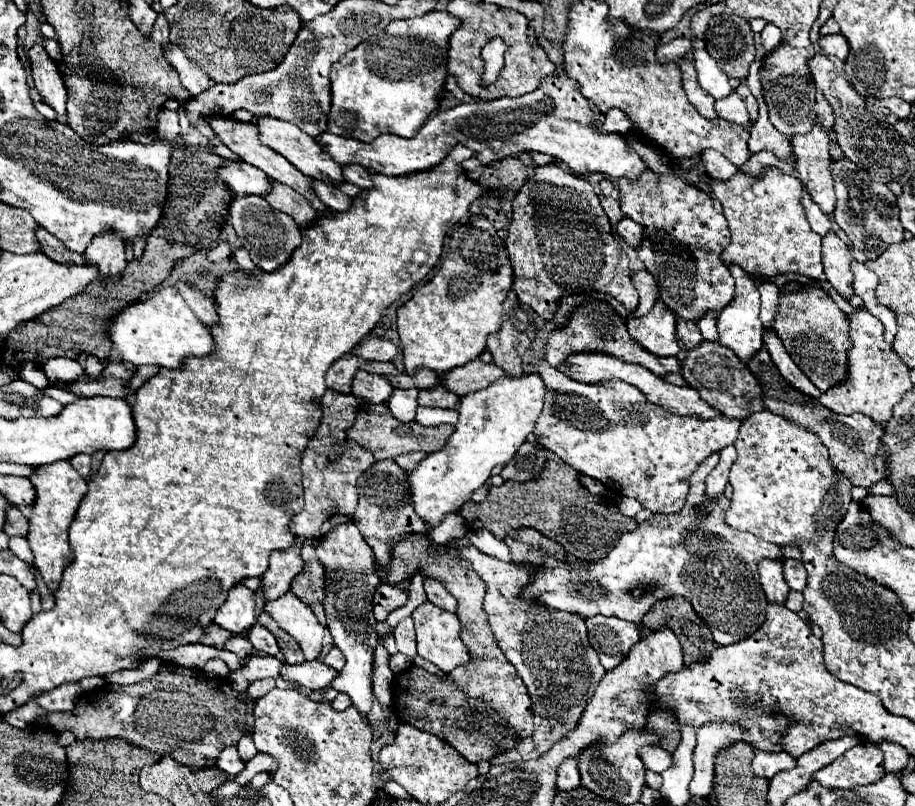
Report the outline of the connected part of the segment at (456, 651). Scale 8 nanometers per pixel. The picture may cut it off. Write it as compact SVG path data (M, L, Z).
M422 604L412 614L416 622L416 646L418 654L438 666L444 674L452 672L456 666L462 666L470 660L470 652L460 638L460 621L455 613L434 606L434 604Z

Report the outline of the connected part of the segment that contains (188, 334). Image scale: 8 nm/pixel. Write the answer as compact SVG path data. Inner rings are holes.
M174 286L160 288L158 292L154 292L152 298L130 304L106 324L106 330L120 358L132 362L134 366L156 364L168 370L180 370L184 358L208 356L216 352L208 326L204 326L196 318L196 314L188 308L188 304Z

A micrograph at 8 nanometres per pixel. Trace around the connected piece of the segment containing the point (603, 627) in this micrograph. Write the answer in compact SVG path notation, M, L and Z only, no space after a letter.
M592 616L588 618L586 626L590 644L598 652L600 662L606 670L616 668L626 658L630 648L640 640L638 626L626 620Z

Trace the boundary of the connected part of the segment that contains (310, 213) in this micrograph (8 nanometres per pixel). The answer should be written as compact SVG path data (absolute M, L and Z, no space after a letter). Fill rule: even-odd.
M272 180L272 192L266 196L266 200L270 202L272 208L282 210L284 214L292 216L296 220L298 226L308 226L308 222L312 222L312 218L316 218L316 210L294 190L290 190L288 186L274 182Z

